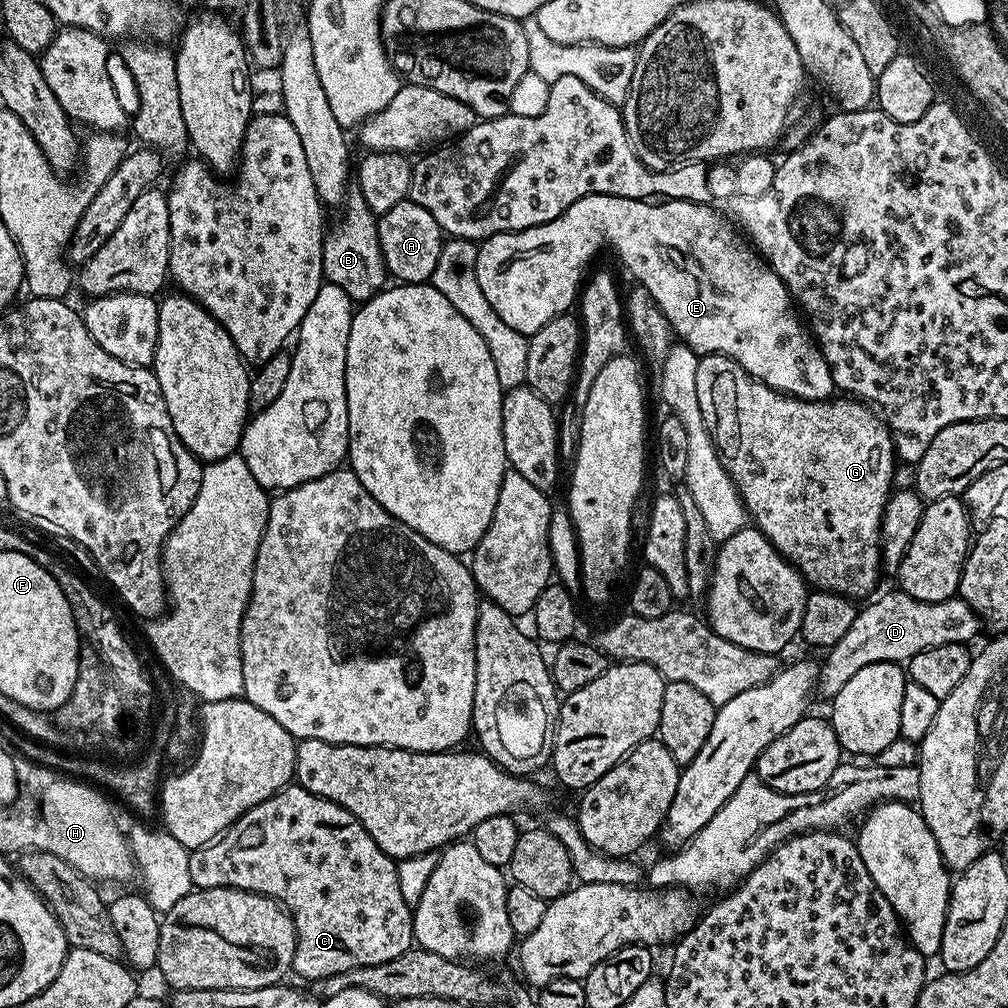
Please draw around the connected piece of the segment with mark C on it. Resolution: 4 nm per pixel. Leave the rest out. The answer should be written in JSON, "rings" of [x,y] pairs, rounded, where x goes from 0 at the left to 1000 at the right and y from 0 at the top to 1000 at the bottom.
{"rings":[[[293,776],[281,782],[280,785],[273,786],[268,792],[264,792],[264,796],[247,802],[244,808],[240,808],[222,824],[221,829],[211,833],[209,837],[203,837],[201,841],[193,842],[189,846],[188,857],[191,882],[235,881],[245,885],[255,885],[257,889],[267,889],[269,893],[275,893],[290,908],[290,914],[294,920],[294,941],[292,942],[290,964],[307,974],[322,972],[331,966],[339,966],[352,960],[375,958],[379,954],[387,954],[387,950],[395,950],[395,946],[410,939],[409,907],[411,901],[404,897],[402,891],[399,891],[393,866],[394,854],[381,846],[375,839],[375,835],[371,835],[371,831],[367,831],[367,827],[361,822],[359,815],[355,815],[355,812],[351,812],[351,808],[347,808],[339,800],[335,800],[323,792],[308,788],[308,784],[298,781]]]}

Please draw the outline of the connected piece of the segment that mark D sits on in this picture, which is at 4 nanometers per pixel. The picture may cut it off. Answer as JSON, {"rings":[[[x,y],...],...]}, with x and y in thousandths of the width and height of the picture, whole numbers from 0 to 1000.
{"rings":[[[896,585],[870,590],[852,604],[843,620],[843,625],[831,633],[827,642],[820,644],[818,655],[813,659],[813,673],[810,676],[810,687],[824,692],[855,665],[867,657],[900,657],[915,645],[939,639],[960,639],[971,629],[974,616],[960,598],[951,593],[935,597],[915,597],[900,591]]]}

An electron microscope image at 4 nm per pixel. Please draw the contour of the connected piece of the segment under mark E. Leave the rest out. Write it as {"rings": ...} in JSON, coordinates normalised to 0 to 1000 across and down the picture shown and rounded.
{"rings":[[[601,192],[579,194],[546,220],[517,230],[495,230],[475,239],[474,284],[478,284],[478,292],[482,292],[486,304],[490,304],[502,323],[527,331],[538,327],[546,315],[561,313],[566,307],[563,305],[572,301],[579,265],[594,252],[595,245],[607,245],[631,277],[628,279],[649,292],[649,300],[653,300],[657,312],[661,312],[668,330],[688,349],[723,353],[749,377],[793,397],[822,396],[827,389],[825,368],[791,307],[782,306],[782,285],[765,262],[743,245],[727,219],[713,214],[706,205],[705,201],[689,202],[680,198],[644,200]]]}

